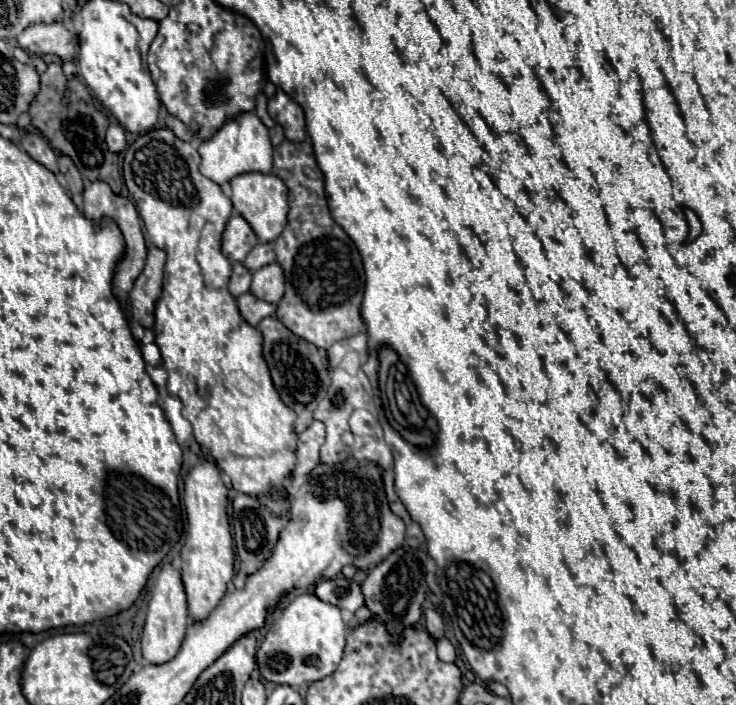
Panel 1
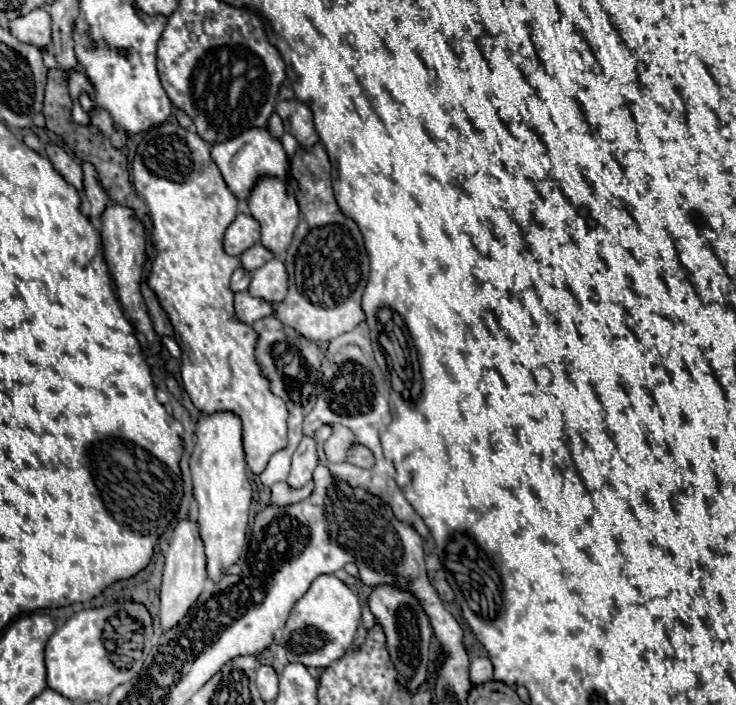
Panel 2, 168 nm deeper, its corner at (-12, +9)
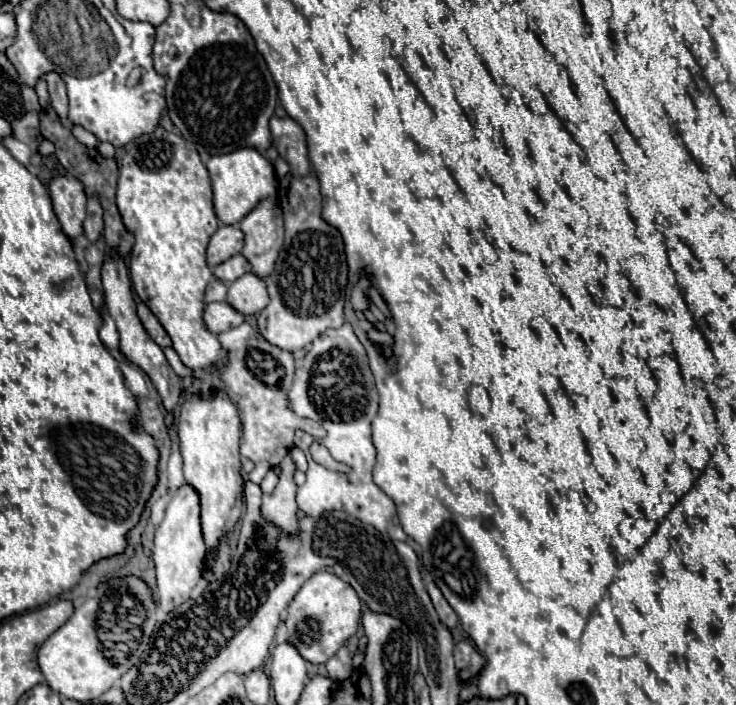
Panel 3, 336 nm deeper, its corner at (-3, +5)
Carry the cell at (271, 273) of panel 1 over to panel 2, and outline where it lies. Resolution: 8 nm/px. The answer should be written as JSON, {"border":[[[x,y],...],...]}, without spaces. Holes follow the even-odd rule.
{"border":[[[274,257],[272,261],[268,261],[266,265],[262,265],[252,273],[248,293],[252,297],[264,299],[276,305],[284,299],[286,289],[288,289],[288,275],[284,271],[284,263],[278,257]]]}

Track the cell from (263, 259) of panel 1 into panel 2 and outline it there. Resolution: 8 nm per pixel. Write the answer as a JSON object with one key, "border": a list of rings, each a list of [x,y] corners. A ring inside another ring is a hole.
{"border":[[[254,245],[250,249],[246,249],[242,255],[240,255],[240,263],[242,267],[248,271],[248,273],[254,273],[258,267],[262,267],[264,263],[268,263],[272,259],[272,251],[268,251],[266,247],[262,245]]]}

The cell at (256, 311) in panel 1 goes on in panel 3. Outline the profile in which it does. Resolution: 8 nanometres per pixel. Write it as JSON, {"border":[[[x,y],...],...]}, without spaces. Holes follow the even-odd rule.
{"border":[[[225,301],[209,303],[205,307],[203,319],[205,319],[207,329],[213,331],[213,333],[223,333],[223,331],[229,331],[231,327],[237,327],[237,325],[245,323],[245,315],[239,315],[239,311],[235,311]]]}

